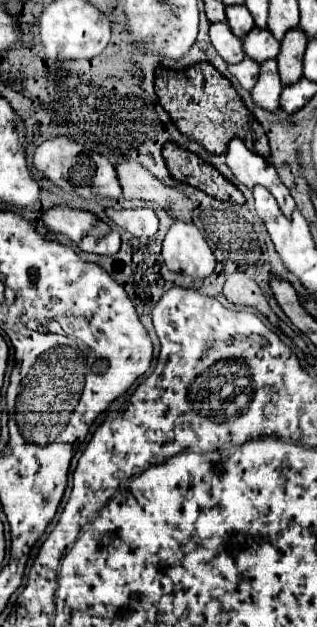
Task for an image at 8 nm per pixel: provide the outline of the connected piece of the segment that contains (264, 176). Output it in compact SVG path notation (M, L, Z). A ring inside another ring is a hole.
M234 138L228 144L226 164L232 170L232 174L246 188L252 190L254 186L264 186L276 198L276 202L278 202L280 210L286 214L286 218L292 216L292 212L296 208L294 198L290 196L288 188L280 182L280 178L276 174L276 168L272 166L272 162L268 162L262 156L250 152L240 138Z

